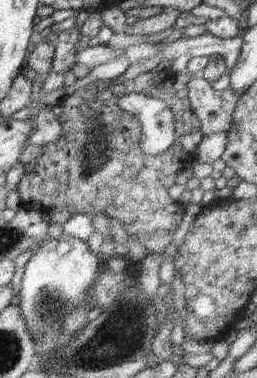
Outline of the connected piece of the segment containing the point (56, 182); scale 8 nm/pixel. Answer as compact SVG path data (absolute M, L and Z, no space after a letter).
M165 69L160 72L150 70L137 75L134 79L123 78L123 80L121 80L121 78L114 78L113 80L93 80L84 87L77 89L77 91L75 91L72 95L67 96L66 99L62 101L64 104L62 106L62 113L56 120L57 123L62 126L62 132L60 133L61 137L59 137L59 139L57 139L54 143L47 143L47 145L42 146L43 153L41 153L41 156L38 158L35 169L33 169L30 173L27 173L27 175L24 175L17 187L23 208L31 208L34 210L40 210L41 212L49 211L51 209L67 209L69 212L73 212L75 214L84 213L92 217L99 213L105 213L105 215L109 218L120 219L121 222L123 222L123 226L125 226L125 231L127 231L128 235L137 239L143 247L146 247L149 254L164 254L165 248L173 242L173 234L175 233L178 224L181 222L183 214L186 210L186 208L179 202L171 199L168 189L176 183L177 173L179 173L179 171L183 171L192 166L191 163L193 161L193 155L181 149L181 145L179 145L179 143L173 143L171 148L161 155L149 156L143 154L141 150L142 127L131 113L128 113L119 107L117 101L119 101L119 97L123 97L123 95L127 95L127 93L143 93L145 95L164 100L169 103L169 107L171 107L170 103L189 103L187 99L181 99L177 96L177 91L173 87L175 79L176 75L171 72L171 69Z

